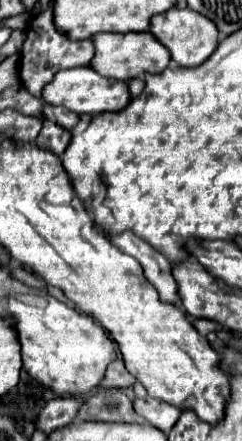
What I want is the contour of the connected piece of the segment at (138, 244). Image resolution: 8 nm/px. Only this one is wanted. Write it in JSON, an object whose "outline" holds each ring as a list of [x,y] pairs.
{"outline":[[[126,231],[126,235],[118,235],[114,245],[142,265],[144,275],[156,287],[160,301],[174,305],[180,303],[178,283],[172,277],[172,265],[164,255],[158,255],[158,251],[154,251],[148,243],[142,243],[136,235],[130,235],[130,231]]]}

